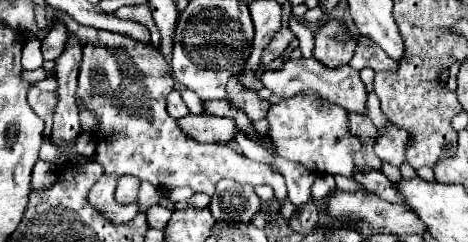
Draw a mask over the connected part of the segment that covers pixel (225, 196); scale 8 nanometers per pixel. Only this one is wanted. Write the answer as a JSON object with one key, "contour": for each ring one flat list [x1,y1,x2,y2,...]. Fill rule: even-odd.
{"contour":[[219,180,215,196,211,198,209,210,215,220,225,224,245,224,251,222,257,212,261,212,263,202,255,194,253,186,241,186,235,180]]}

